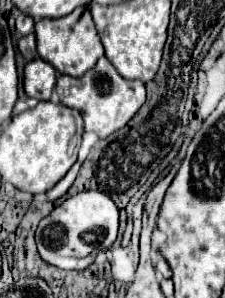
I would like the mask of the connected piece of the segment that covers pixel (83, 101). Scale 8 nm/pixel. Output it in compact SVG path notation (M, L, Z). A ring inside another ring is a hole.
M100 57L98 63L92 67L92 71L84 73L78 79L74 79L70 75L60 75L60 79L56 83L56 93L60 95L60 103L64 103L66 107L72 107L72 109L78 109L82 113L84 131L92 131L100 139L122 129L146 101L144 83L128 81L128 79L120 77L118 71L112 67L112 63L106 57Z

